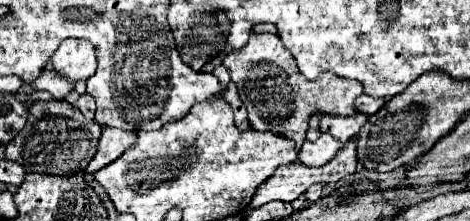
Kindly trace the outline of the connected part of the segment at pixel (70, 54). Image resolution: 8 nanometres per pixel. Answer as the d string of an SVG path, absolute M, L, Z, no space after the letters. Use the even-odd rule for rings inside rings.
M65 39L51 57L53 69L71 81L89 79L97 69L97 57L91 41Z

